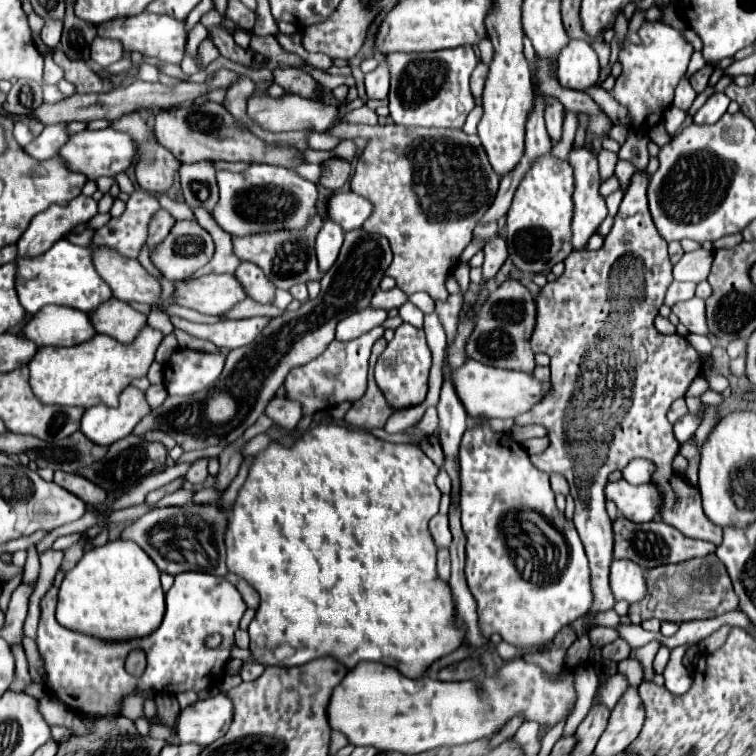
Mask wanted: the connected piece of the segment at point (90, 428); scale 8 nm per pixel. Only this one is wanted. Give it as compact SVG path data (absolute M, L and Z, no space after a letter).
M129 385L119 395L117 407L95 405L85 411L81 419L81 431L93 443L109 447L111 443L131 435L135 425L147 415L151 409L145 401L145 393Z

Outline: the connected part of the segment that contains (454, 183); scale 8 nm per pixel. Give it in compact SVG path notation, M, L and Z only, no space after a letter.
M339 123L331 131L331 135L341 139L355 137L369 139L363 155L359 157L355 175L351 179L351 191L367 197L373 203L373 213L363 223L363 229L367 229L369 233L381 233L391 243L393 263L389 265L387 275L393 277L397 281L397 287L407 295L425 291L435 301L447 299L449 293L445 289L445 281L455 269L455 263L459 263L463 249L469 245L473 237L477 221L483 217L487 207L491 207L499 187L499 177L493 173L479 137L465 135L463 131L453 129L423 129L399 125L381 125L381 129L375 129L363 123Z

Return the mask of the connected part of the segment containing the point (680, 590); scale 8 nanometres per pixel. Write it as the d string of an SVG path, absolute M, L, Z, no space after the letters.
M717 555L695 557L679 565L661 565L647 573L647 597L641 603L629 607L631 623L639 623L651 617L659 621L685 623L691 619L709 619L737 609L737 595L731 579Z

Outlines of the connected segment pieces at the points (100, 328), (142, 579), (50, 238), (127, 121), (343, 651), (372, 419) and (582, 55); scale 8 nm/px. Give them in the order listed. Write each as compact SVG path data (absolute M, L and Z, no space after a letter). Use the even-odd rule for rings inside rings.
M113 297L103 303L99 311L91 313L91 321L97 333L105 333L121 343L133 343L139 331L147 325L147 315L131 309L127 303Z
M109 541L101 547L87 551L81 561L63 577L59 587L59 601L57 601L57 621L79 633L87 633L99 639L133 639L145 637L153 633L165 615L165 593L159 583L159 569L155 563L145 555L145 551L131 541Z
M85 195L71 199L67 207L53 205L47 211L41 211L39 215L35 215L27 231L17 241L17 259L37 257L45 253L67 231L71 231L81 223L87 223L95 215L97 215L97 203Z
M141 113L123 115L121 119L113 121L111 127L129 133L137 143L139 161L135 165L135 175L141 189L149 193L165 193L171 187L173 175L177 173L181 163L171 155L171 151L167 151L155 141Z
M335 423L313 425L289 447L279 441L271 441L265 451L253 457L249 465L247 481L239 489L231 515L229 515L229 523L225 531L225 547L227 547L227 569L239 575L241 579L245 579L261 597L257 615L253 617L249 625L251 653L257 659L257 663L291 667L291 665L309 663L323 655L331 655L333 659L343 663L347 669L353 669L359 661L381 661L389 667L399 669L405 677L421 677L433 661L437 661L443 655L449 655L451 651L459 647L459 643L463 641L463 631L459 631L453 625L455 611L453 611L453 601L451 601L451 589L447 583L443 583L437 577L437 571L435 571L437 551L427 529L429 519L439 511L441 491L435 485L437 473L439 469L421 451L419 445L389 443L389 441L377 439L371 433L361 433L361 431L347 429ZM281 643L289 643L291 647L295 647L295 655L285 661L277 661L273 653Z
M381 337L375 345L373 345L373 351L371 351L371 359L369 359L369 385L367 385L367 391L361 399L357 399L351 409L347 411L345 415L345 421L349 425L361 425L359 429L381 429L387 419L397 411L393 405L387 403L385 395L381 393L381 389L377 387L375 379L373 379L373 367L375 367L375 361L377 357L385 351L387 347L387 341Z
M571 39L557 57L557 79L569 89L587 89L599 79L597 53L583 39Z

